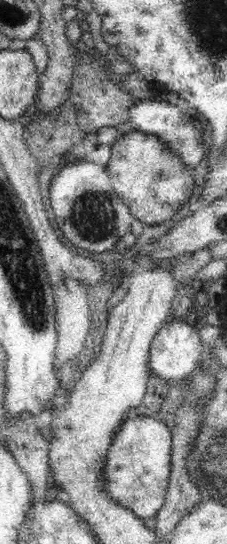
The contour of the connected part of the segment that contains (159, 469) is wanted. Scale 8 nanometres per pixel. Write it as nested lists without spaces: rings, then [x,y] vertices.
[[[138,415],[134,419],[126,419],[113,435],[107,451],[106,465],[104,465],[103,470],[107,496],[140,519],[146,520],[156,517],[156,514],[164,505],[169,486],[172,440],[173,436],[169,427],[155,416]]]

